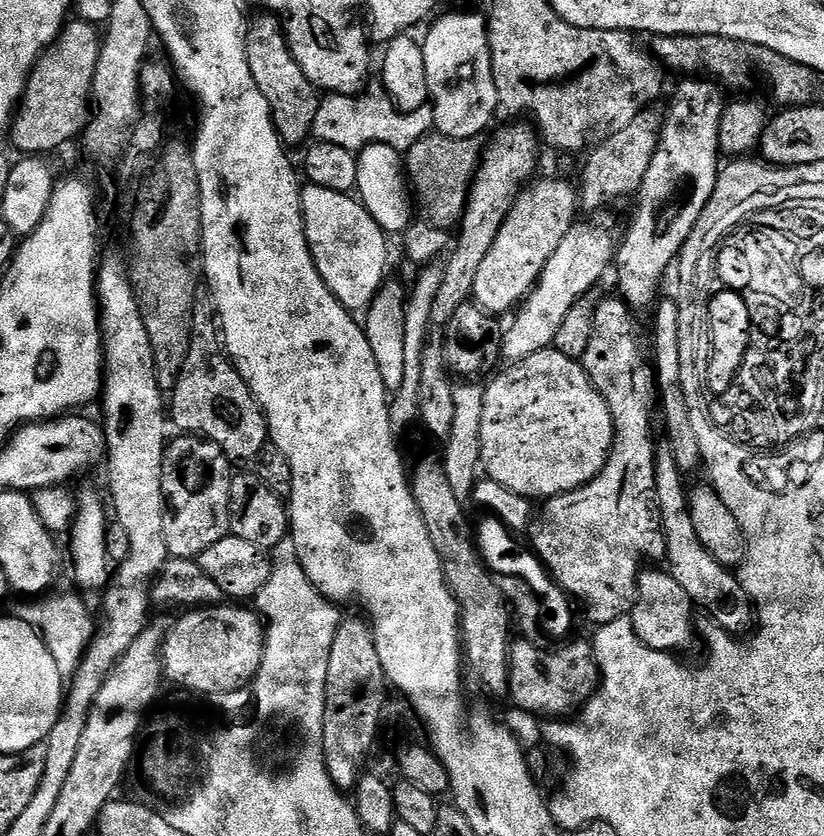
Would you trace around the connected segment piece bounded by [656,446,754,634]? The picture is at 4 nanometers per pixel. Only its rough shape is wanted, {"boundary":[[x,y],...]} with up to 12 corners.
{"boundary":[[656,452],[666,564],[693,605],[733,634],[754,624],[735,571],[698,540],[686,474]]}

